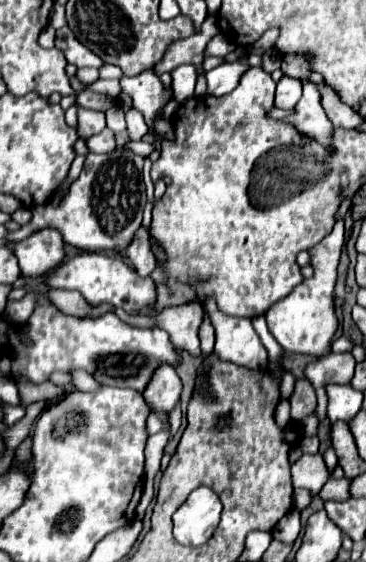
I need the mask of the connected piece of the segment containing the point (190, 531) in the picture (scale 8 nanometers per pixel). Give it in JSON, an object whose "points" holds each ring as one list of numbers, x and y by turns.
{"points":[[206,486,196,488,172,516,173,536,184,546,202,546,220,522,220,498]]}

